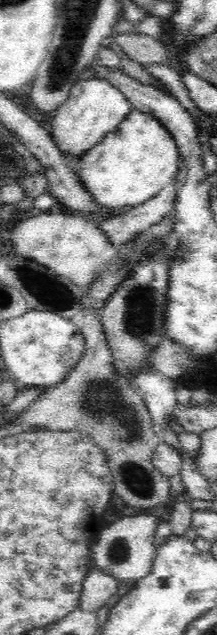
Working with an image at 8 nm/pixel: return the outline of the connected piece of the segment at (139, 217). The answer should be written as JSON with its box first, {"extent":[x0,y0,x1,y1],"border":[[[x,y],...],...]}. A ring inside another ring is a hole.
{"extent":[98,178,176,247],"border":[[[175,178],[169,186],[165,186],[157,195],[145,200],[138,206],[125,209],[122,214],[103,220],[98,227],[108,235],[115,247],[133,241],[135,235],[159,223],[164,217],[174,213],[176,205]]]}

